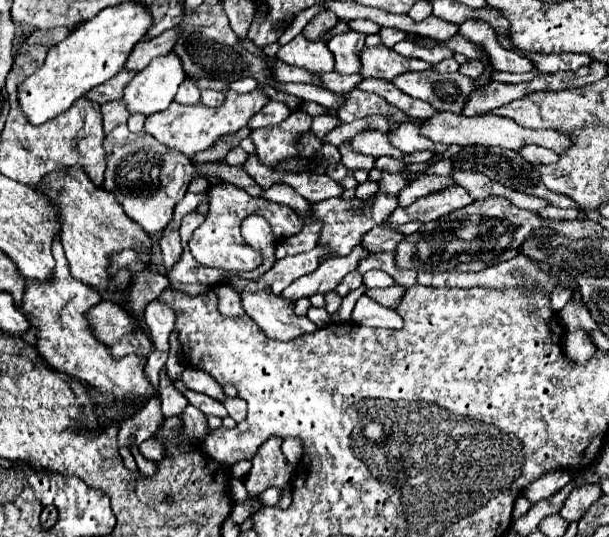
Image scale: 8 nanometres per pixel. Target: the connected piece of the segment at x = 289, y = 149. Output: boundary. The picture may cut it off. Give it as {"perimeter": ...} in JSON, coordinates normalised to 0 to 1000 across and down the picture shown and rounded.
{"perimeter":[[[481,207],[458,233],[415,240],[409,255],[419,270],[425,304],[448,318],[471,318],[468,307],[475,304],[475,296],[494,292],[488,263],[498,255],[498,248],[507,244],[507,229],[511,218],[504,210]]]}

